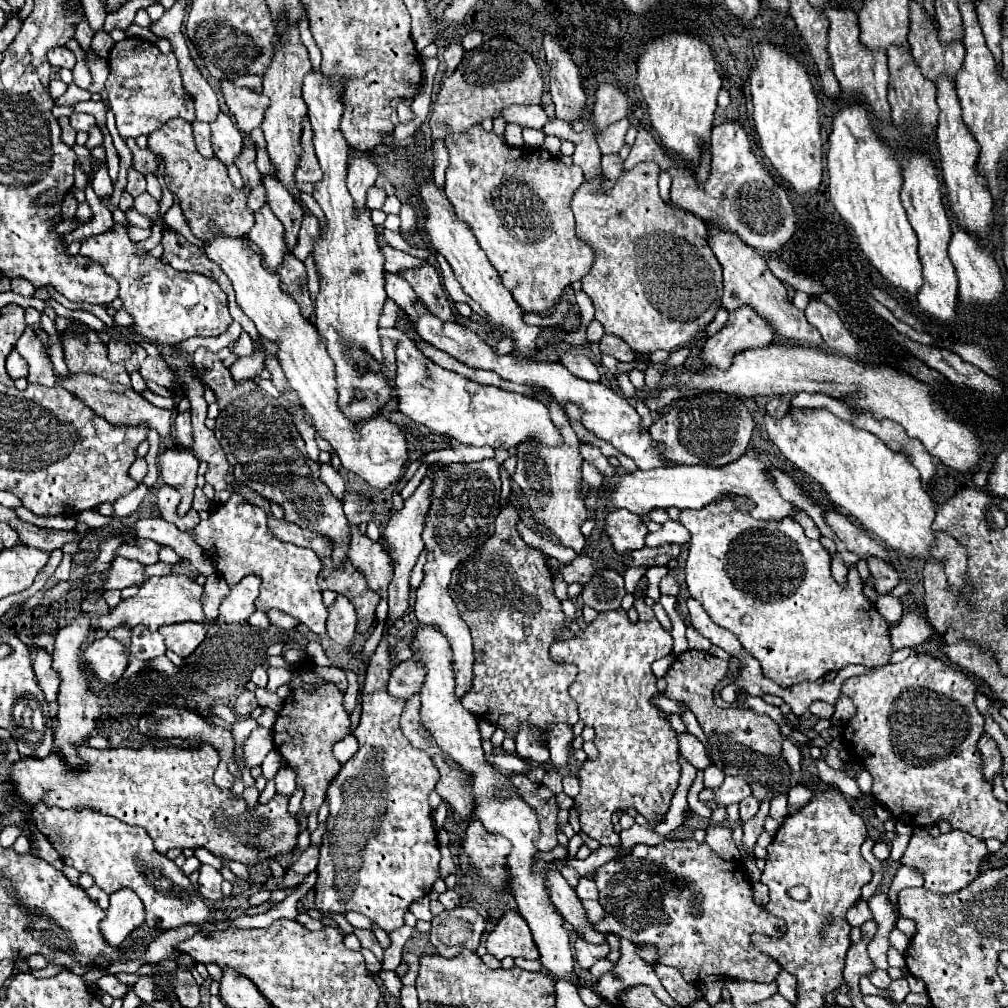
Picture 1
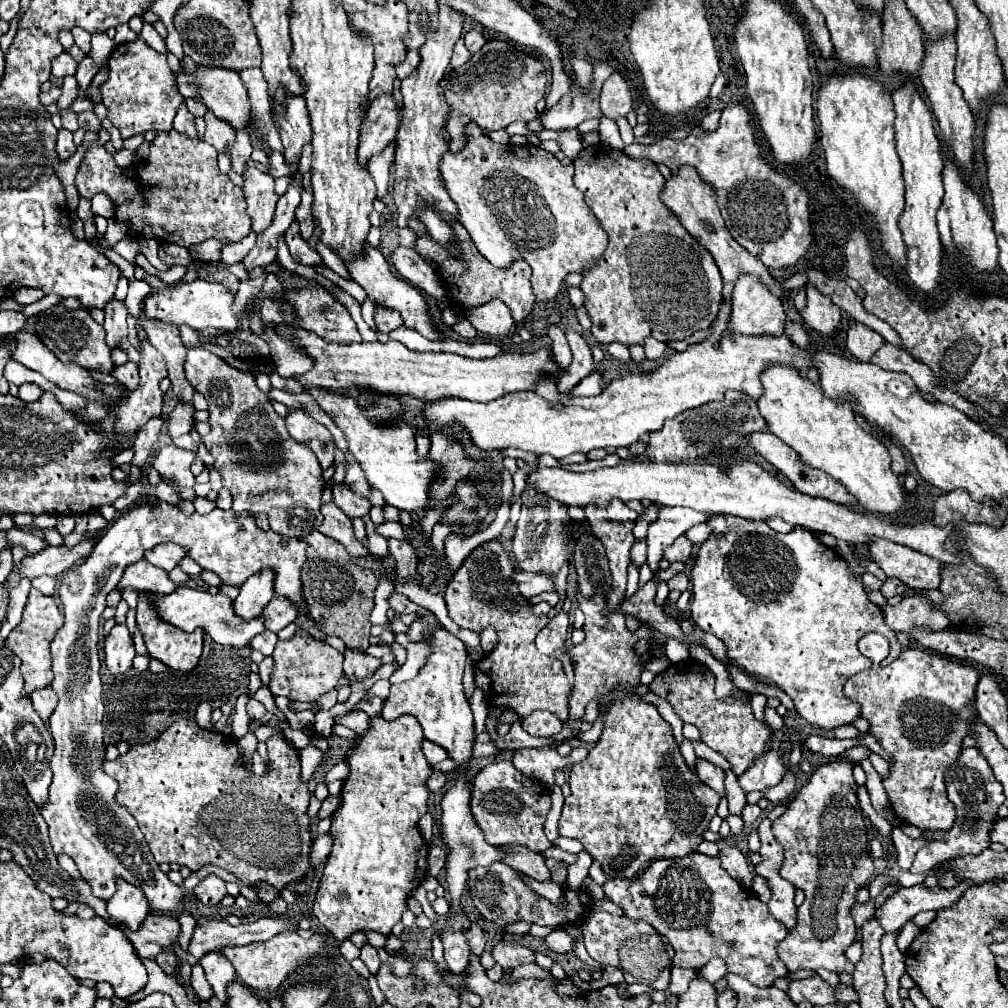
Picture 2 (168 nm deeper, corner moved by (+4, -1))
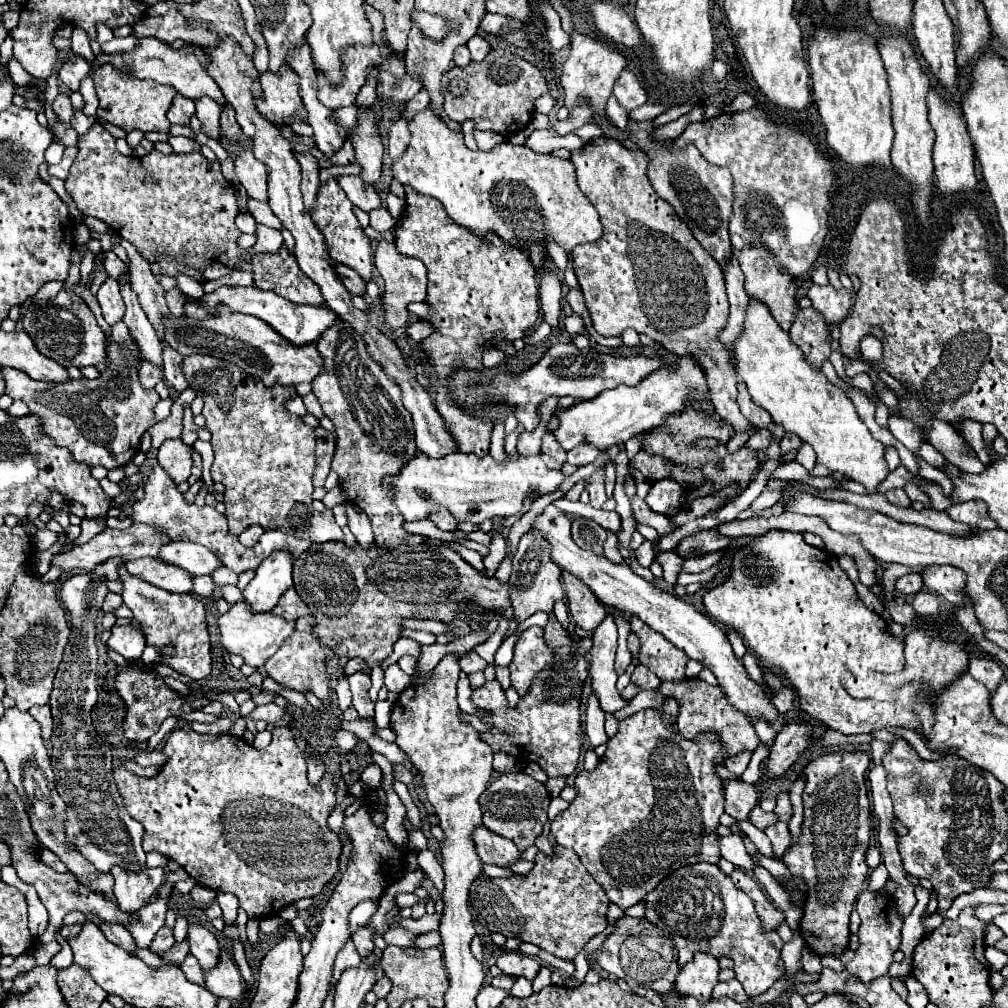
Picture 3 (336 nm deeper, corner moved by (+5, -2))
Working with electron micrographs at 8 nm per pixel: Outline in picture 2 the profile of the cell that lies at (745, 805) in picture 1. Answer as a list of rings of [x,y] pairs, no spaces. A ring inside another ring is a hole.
[[[746,805],[742,809],[742,821],[744,821],[744,825],[754,825],[760,819],[760,815],[762,815],[762,809],[758,805]]]

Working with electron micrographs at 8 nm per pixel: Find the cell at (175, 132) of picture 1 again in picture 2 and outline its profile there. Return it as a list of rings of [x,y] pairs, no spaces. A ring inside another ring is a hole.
[[[170,129],[168,132],[157,131],[156,137],[150,144],[148,159],[140,171],[140,169],[120,169],[114,163],[112,155],[104,151],[104,147],[98,147],[96,139],[98,133],[90,133],[90,131],[84,137],[84,145],[88,147],[88,151],[76,175],[78,193],[86,199],[92,199],[92,195],[98,191],[108,193],[116,207],[116,219],[130,225],[128,227],[130,233],[138,233],[142,229],[142,223],[150,223],[154,235],[160,241],[178,243],[182,247],[202,243],[204,239],[240,241],[250,233],[250,215],[246,213],[246,197],[242,193],[242,187],[236,187],[228,179],[228,175],[222,175],[218,171],[216,149],[206,141],[192,141],[186,135],[178,133],[176,129]]]

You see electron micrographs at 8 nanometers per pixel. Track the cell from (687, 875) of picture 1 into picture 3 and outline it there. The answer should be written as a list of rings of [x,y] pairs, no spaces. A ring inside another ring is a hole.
[[[701,862],[701,864],[683,866],[675,870],[669,878],[665,878],[665,882],[661,882],[645,898],[645,906],[647,906],[645,918],[673,938],[675,948],[679,952],[679,966],[685,966],[693,958],[693,952],[707,952],[715,958],[729,956],[735,962],[735,978],[743,984],[749,998],[767,992],[785,974],[785,964],[779,956],[783,948],[783,940],[779,938],[777,932],[763,932],[761,920],[753,908],[753,902],[747,898],[747,894],[737,890],[731,878],[723,874],[715,864]]]

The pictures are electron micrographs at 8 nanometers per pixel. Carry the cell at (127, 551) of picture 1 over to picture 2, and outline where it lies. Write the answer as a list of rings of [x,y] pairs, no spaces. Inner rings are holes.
[[[162,543],[162,545],[154,547],[154,549],[148,549],[148,551],[144,553],[144,559],[146,559],[148,563],[160,567],[160,569],[170,571],[170,569],[176,567],[176,563],[178,563],[184,555],[186,555],[186,549],[182,549],[180,545]]]

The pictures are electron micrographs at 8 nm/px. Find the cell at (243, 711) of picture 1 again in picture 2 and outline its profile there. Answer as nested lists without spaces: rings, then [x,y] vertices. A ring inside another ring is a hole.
[[[248,699],[248,703],[246,703],[246,711],[248,711],[248,715],[250,715],[250,719],[254,719],[254,721],[260,721],[262,717],[264,717],[264,713],[266,713],[266,709],[264,709],[264,705],[260,703],[260,701],[256,701],[256,699]]]

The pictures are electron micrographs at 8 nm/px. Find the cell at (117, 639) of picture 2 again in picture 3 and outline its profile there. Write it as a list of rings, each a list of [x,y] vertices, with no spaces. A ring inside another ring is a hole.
[[[113,626],[111,636],[107,640],[107,646],[119,652],[127,660],[139,660],[145,648],[145,636],[135,626]]]

